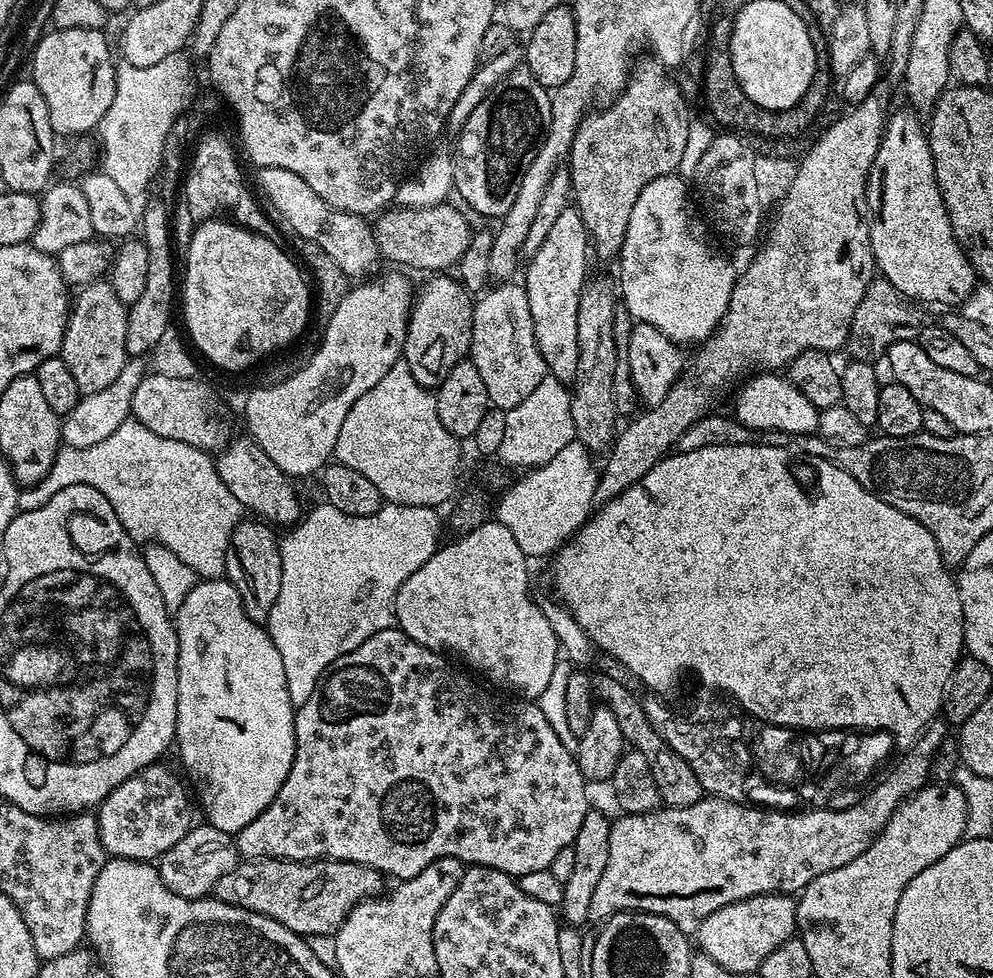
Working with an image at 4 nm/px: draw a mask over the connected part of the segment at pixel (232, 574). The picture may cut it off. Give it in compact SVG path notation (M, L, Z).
M241 519L238 527L232 529L232 547L224 559L226 579L238 590L244 603L246 614L255 624L267 625L270 610L278 599L278 589L282 587L282 554L280 540L267 523Z

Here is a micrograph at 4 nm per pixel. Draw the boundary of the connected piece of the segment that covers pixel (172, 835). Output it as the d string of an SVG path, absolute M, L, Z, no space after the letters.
M164 762L138 770L98 805L95 813L98 834L109 857L117 860L159 861L194 827L192 804L188 801L185 781L175 776Z

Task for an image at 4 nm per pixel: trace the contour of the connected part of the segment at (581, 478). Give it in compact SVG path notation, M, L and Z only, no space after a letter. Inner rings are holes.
M574 439L568 445L559 450L548 462L540 467L533 467L531 470L525 471L521 480L516 480L494 504L494 516L499 520L502 526L506 526L506 530L510 530L510 534L514 534L514 538L518 542L518 546L524 551L525 557L532 556L548 556L560 551L563 544L575 536L576 532L588 520L594 511L594 490L596 489L596 477L598 475L597 465L592 465L594 460L593 453L588 451L585 444Z

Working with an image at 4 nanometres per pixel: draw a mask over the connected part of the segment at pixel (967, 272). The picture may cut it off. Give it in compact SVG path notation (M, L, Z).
M893 111L889 115L878 146L878 154L874 154L874 162L870 166L868 175L870 246L879 275L892 283L901 296L911 298L913 301L925 300L928 304L960 306L968 299L972 289L977 287L976 269L972 267L972 261L956 241L954 230L950 226L944 199L939 186L936 185L934 158L930 154L925 125L915 116L915 111L909 111Z

